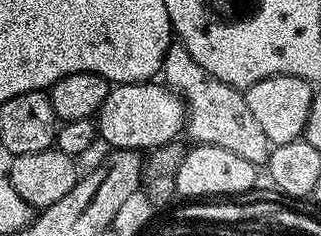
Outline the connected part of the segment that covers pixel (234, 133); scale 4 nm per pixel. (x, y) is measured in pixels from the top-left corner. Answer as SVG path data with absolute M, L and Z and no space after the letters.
M179 42L169 46L163 80L185 101L185 132L193 142L223 146L223 150L231 150L231 154L239 154L239 158L247 158L247 162L258 166L268 161L271 151L269 139L267 134L263 134L259 122L255 122L255 114L251 114L251 106L247 106L244 91L207 74L207 70L203 70L203 66L199 66L199 62L195 62Z

